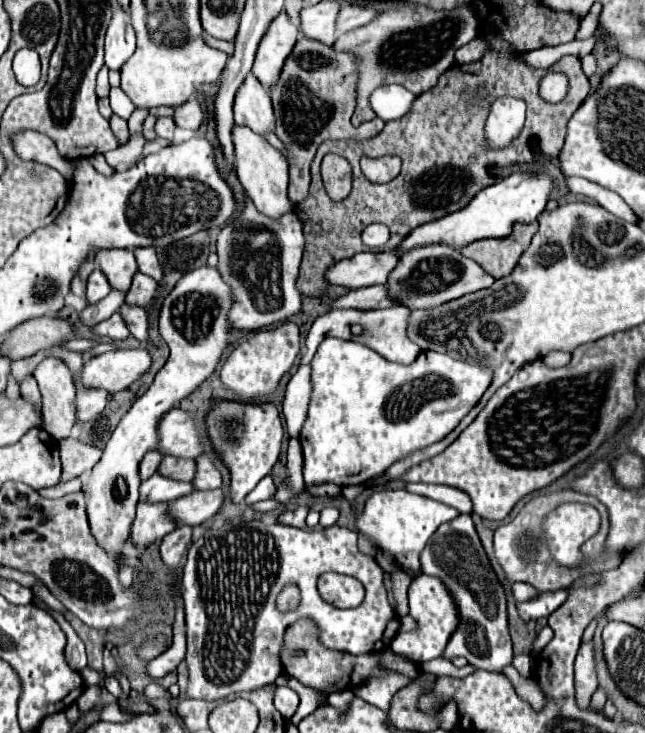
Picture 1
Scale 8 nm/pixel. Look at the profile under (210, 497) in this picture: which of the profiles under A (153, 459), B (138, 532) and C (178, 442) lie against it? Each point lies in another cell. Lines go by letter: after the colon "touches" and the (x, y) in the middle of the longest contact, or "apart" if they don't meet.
A: apart
B: touches (172, 514)
C: apart

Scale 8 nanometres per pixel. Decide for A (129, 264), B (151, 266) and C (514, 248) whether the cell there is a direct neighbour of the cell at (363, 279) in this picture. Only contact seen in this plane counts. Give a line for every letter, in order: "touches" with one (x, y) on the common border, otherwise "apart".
A: apart
B: apart
C: apart

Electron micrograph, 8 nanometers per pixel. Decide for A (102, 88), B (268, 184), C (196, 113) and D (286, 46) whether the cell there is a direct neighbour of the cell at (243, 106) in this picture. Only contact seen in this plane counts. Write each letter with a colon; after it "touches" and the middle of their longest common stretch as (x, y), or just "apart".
A: apart
B: touches (251, 130)
C: apart
D: touches (259, 81)

